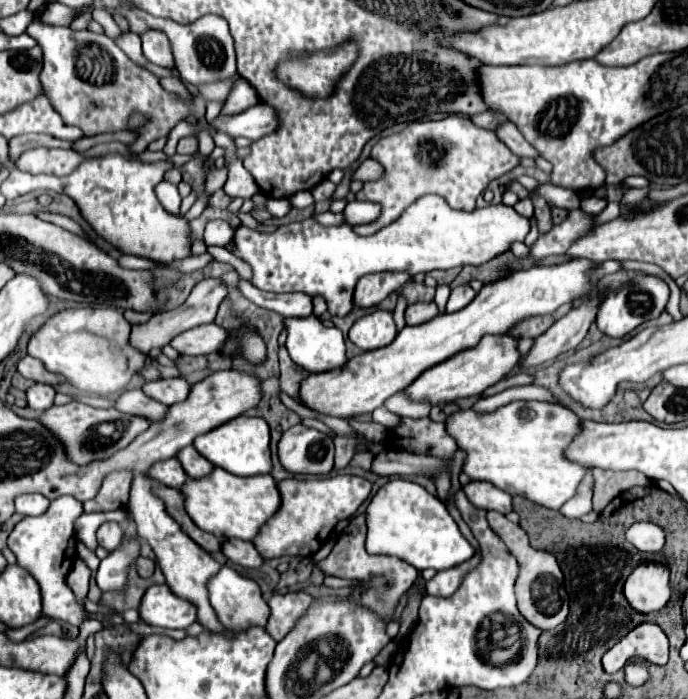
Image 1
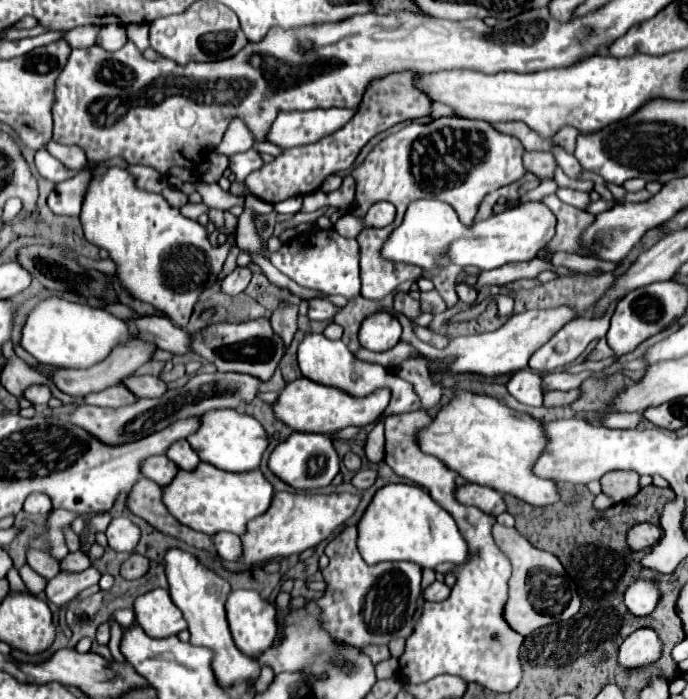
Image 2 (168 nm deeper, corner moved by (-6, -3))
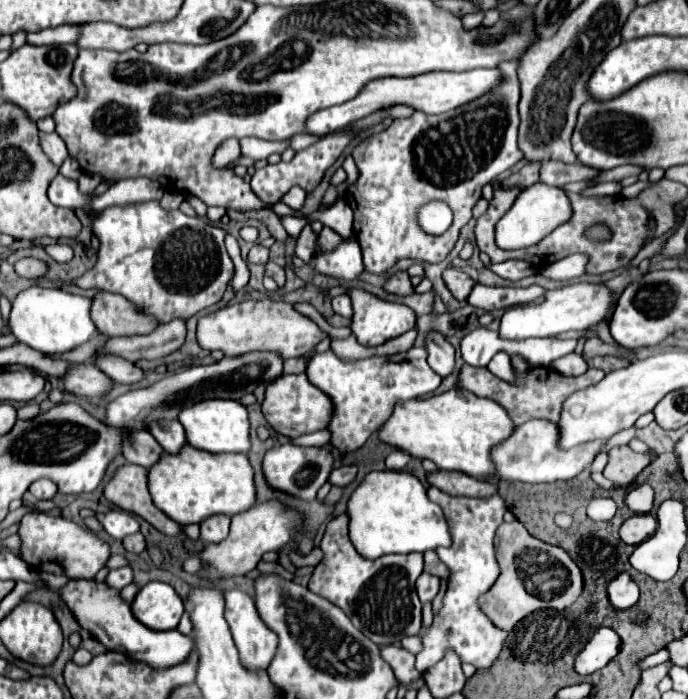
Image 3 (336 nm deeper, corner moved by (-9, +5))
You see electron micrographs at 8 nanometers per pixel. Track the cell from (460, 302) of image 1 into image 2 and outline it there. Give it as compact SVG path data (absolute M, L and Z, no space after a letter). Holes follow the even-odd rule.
M458 284L456 286L456 292L458 292L458 298L462 300L462 302L466 302L466 304L474 304L474 300L476 300L476 290L472 288L472 286L468 286L468 284Z

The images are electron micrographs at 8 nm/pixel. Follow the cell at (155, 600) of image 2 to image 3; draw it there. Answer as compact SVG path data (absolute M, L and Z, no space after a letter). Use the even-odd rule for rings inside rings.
M165 582L145 584L133 598L135 618L151 630L175 630L183 614L183 600Z

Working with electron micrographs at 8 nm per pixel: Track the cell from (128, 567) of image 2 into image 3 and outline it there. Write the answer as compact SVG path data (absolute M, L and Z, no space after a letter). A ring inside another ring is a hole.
M141 532L137 534L131 534L131 536L125 536L123 538L123 546L127 552L133 552L133 554L141 554L145 550L145 540L141 536Z

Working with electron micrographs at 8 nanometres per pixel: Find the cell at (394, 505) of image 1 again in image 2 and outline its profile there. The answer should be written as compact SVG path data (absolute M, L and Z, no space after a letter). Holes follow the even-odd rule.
M388 484L380 488L366 508L358 528L358 548L368 564L406 560L420 568L436 568L444 562L464 564L464 560L468 560L468 544L454 518L416 484Z

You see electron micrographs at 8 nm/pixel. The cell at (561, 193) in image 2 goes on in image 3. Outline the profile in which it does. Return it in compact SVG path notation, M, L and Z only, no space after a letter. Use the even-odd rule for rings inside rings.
M603 182L603 184L597 184L589 190L585 190L583 194L585 196L615 196L621 192L621 184L619 182Z

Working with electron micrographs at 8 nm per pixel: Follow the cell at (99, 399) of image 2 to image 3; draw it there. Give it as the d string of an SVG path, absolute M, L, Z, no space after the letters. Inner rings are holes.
M83 362L67 368L67 374L63 374L63 386L67 392L81 396L103 396L113 382L93 362Z

